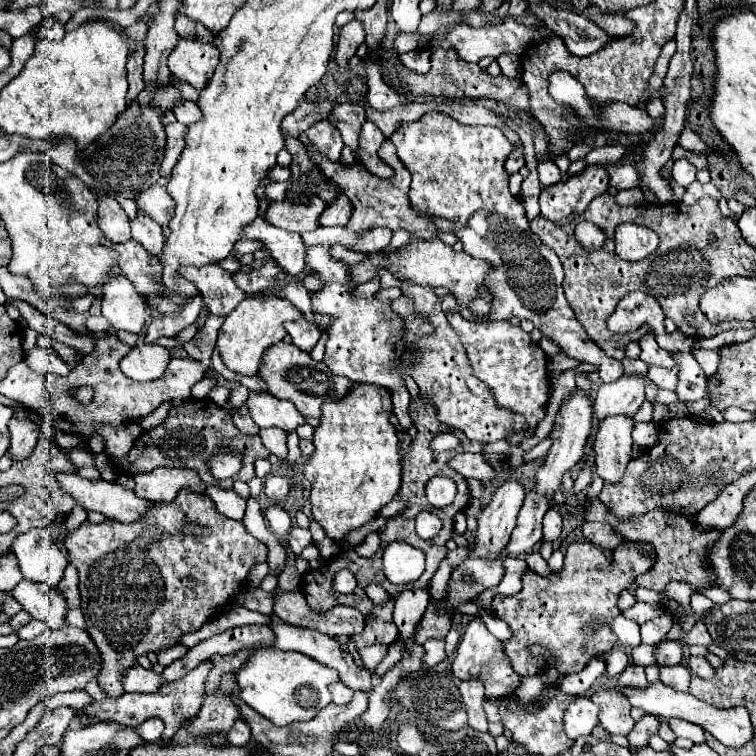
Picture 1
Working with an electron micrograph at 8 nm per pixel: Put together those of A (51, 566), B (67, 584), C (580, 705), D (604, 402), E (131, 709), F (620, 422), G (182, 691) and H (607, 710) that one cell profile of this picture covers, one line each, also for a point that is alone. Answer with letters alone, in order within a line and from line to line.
A
B
C
D
E G
F
H

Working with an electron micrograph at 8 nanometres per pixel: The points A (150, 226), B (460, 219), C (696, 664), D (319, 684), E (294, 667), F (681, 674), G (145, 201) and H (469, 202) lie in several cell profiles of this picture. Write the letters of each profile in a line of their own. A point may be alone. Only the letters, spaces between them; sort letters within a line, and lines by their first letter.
A
B H
C
D E
F
G

